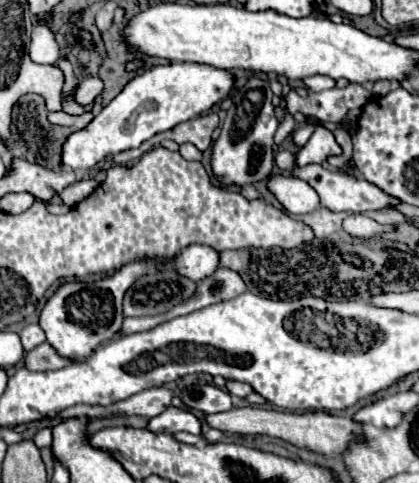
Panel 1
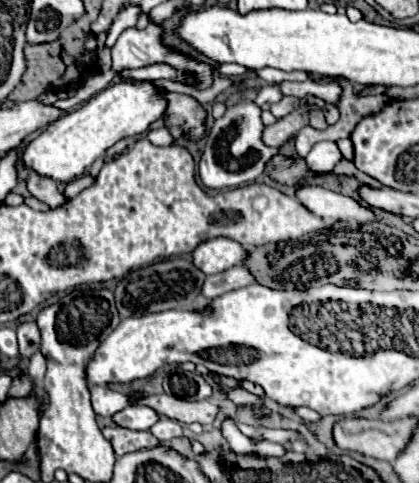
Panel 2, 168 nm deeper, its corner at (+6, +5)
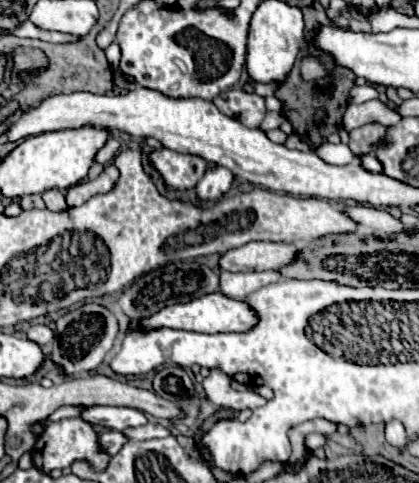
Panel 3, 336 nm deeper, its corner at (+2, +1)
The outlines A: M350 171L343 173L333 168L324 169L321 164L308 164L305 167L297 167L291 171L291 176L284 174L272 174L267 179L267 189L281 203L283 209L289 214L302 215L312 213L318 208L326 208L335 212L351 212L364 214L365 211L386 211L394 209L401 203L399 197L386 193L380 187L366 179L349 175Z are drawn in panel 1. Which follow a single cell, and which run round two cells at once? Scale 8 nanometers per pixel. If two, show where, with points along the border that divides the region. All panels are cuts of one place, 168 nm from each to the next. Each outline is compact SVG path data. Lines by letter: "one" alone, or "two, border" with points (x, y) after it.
A: two, border (291, 176), (303, 178), (318, 194), (322, 207)

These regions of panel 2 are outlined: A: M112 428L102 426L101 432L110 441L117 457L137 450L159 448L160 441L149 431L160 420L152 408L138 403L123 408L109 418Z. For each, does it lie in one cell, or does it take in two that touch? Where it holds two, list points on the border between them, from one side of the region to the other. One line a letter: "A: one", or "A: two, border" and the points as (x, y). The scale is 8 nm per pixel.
A: two, border (112, 424), (121, 425), (129, 429), (148, 430)

